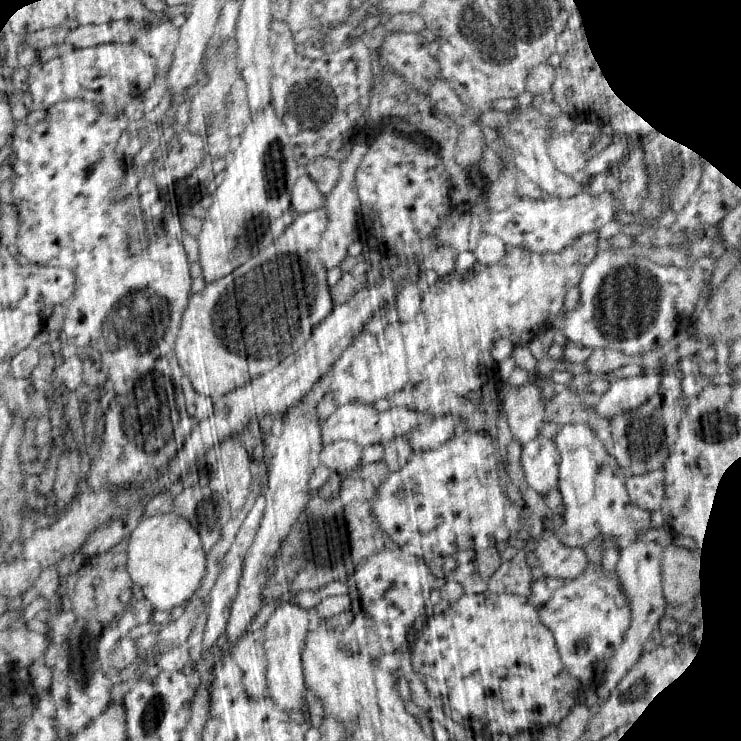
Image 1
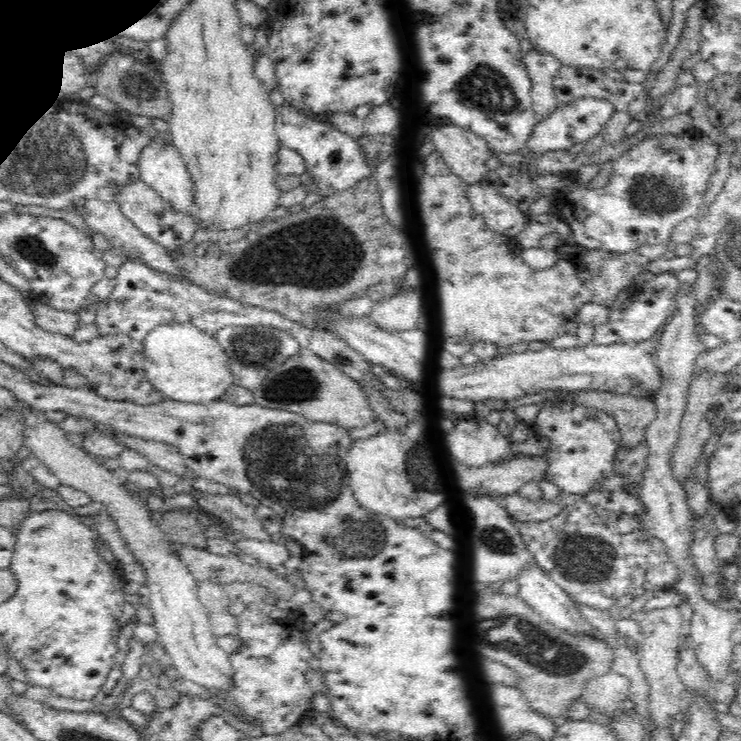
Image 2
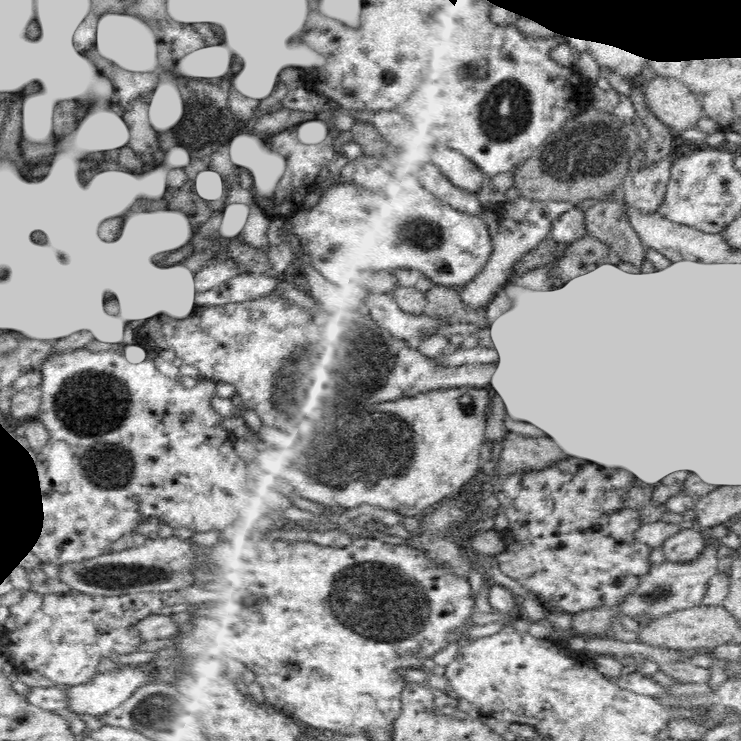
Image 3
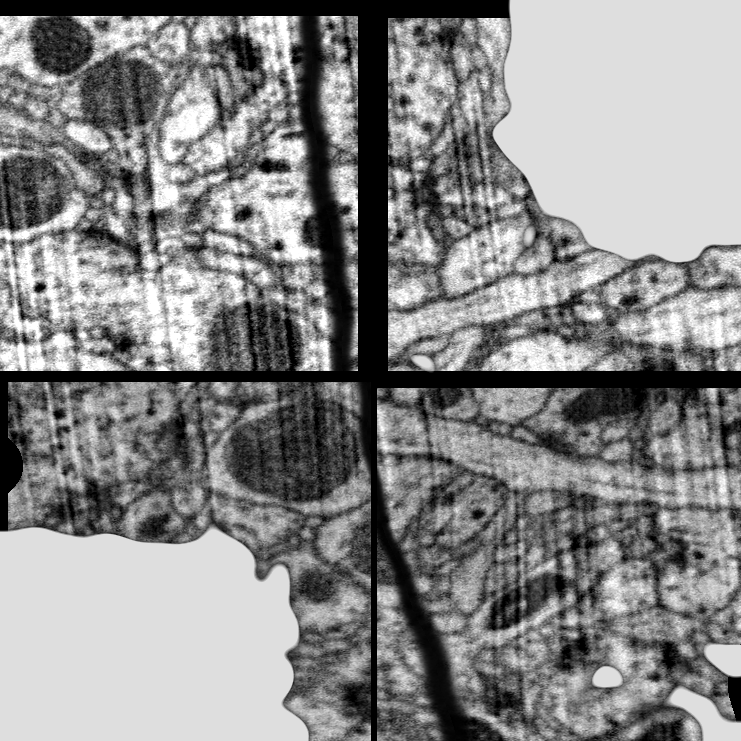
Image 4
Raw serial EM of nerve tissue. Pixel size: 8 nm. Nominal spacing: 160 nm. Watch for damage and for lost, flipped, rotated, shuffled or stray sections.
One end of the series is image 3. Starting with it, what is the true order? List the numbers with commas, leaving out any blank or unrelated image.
3, 4, 1, 2

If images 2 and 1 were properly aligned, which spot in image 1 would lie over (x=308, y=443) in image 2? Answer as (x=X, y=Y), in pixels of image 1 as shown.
(x=173, y=418)

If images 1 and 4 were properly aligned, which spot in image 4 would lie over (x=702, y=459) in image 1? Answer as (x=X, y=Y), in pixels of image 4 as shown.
(x=102, y=35)

